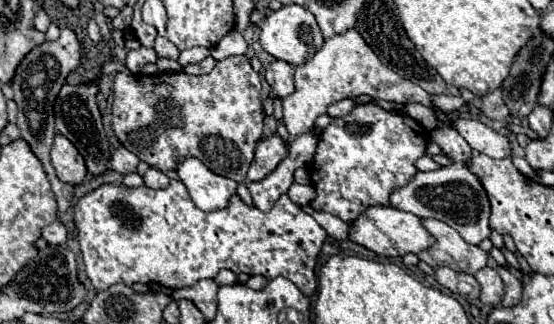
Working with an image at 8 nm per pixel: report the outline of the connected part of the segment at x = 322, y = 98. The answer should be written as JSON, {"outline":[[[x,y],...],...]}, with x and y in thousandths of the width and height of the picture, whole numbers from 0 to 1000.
{"outline":[[[632,86],[610,111],[599,111],[585,123],[585,142],[545,204],[534,204],[531,222],[531,290],[509,309],[513,327],[513,383],[523,407],[523,420],[538,420],[549,407],[560,407],[567,389],[567,370],[588,346],[588,333],[610,309],[621,302],[646,302],[646,296],[668,296],[682,309],[700,309],[715,321],[740,321],[755,315],[765,327],[787,327],[801,346],[827,340],[838,309],[827,296],[776,296],[765,284],[755,259],[718,235],[711,216],[697,210],[686,179],[671,160],[671,148],[653,123],[650,99],[643,86]]]}

